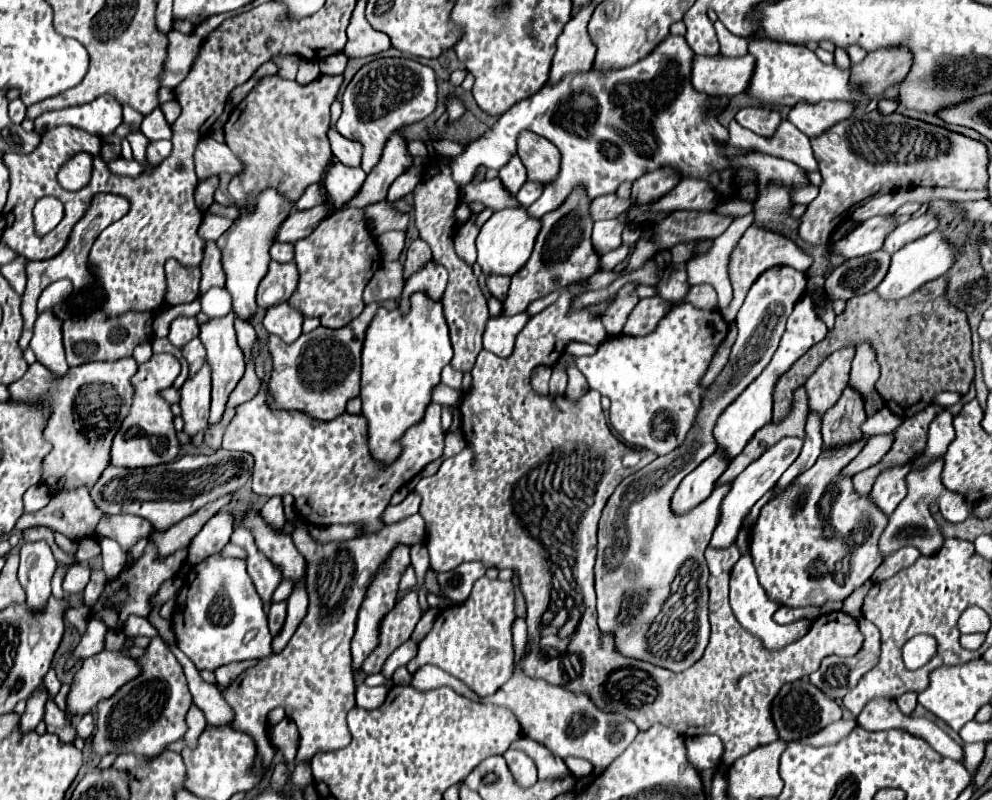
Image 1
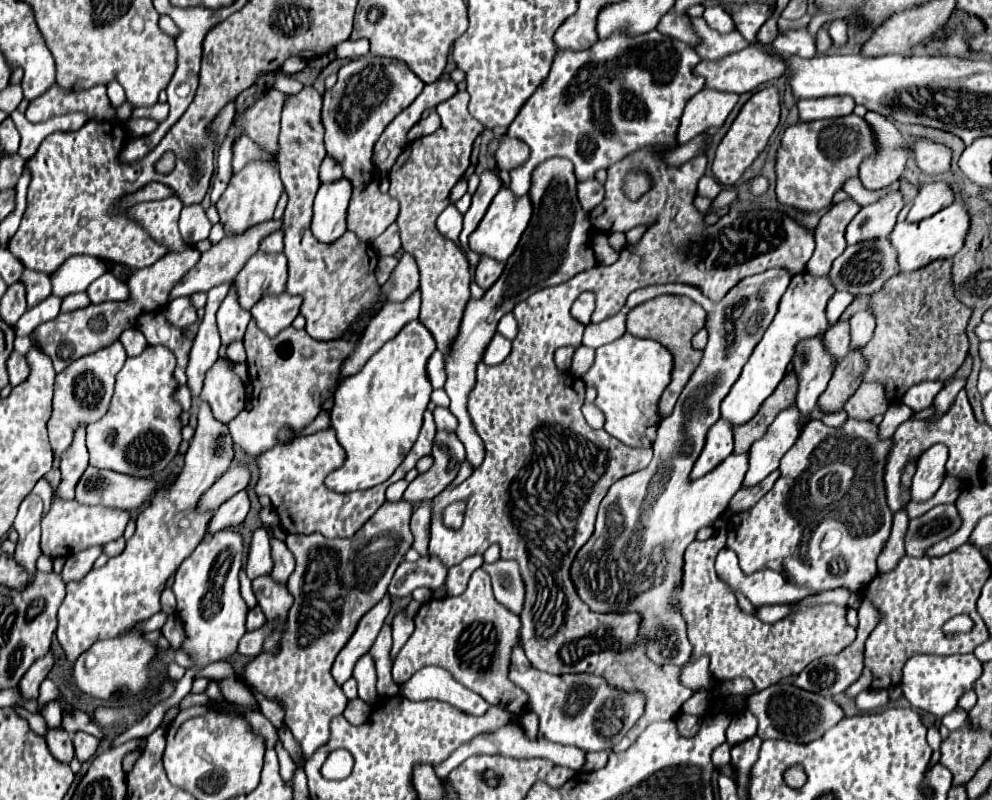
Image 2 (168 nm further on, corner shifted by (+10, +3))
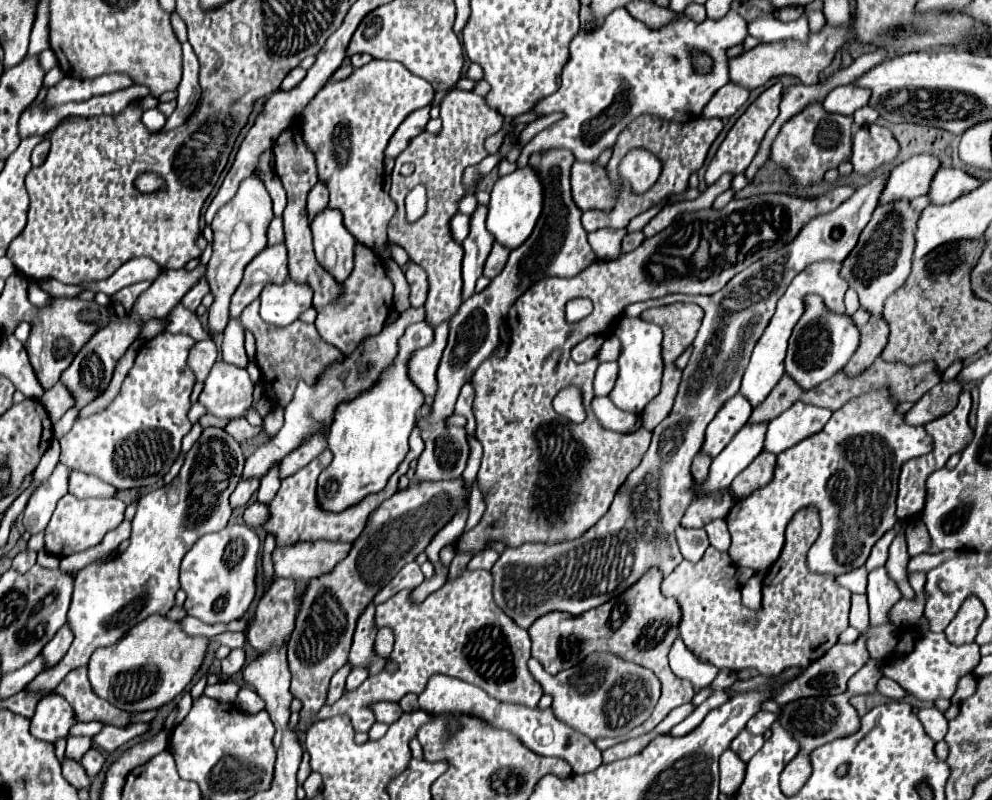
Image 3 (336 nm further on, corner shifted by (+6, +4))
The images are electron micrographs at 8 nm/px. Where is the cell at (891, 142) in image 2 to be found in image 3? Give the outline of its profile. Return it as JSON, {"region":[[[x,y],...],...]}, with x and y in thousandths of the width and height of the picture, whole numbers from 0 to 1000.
{"region":[[[873,156],[859,171],[859,206],[867,219],[881,214],[887,206],[899,204],[907,184],[899,166],[887,156]]]}

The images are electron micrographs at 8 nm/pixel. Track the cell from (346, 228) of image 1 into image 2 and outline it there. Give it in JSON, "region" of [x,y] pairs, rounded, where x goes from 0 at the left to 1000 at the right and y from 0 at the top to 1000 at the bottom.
{"region":[[[310,108],[302,118],[292,120],[284,138],[282,163],[282,220],[290,243],[286,265],[286,318],[290,323],[290,355],[288,365],[304,370],[302,393],[308,398],[308,415],[319,425],[343,423],[349,413],[363,413],[363,393],[379,378],[383,355],[379,353],[379,318],[371,303],[365,303],[357,290],[347,290],[337,305],[317,300],[313,290],[315,255],[323,235],[321,215],[329,195],[325,180],[325,118]]]}

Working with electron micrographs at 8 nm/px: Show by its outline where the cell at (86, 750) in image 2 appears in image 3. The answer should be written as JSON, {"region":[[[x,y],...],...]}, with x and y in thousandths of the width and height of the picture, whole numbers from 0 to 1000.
{"region":[[[91,936],[83,949],[83,959],[89,966],[89,971],[97,971],[101,966],[103,956],[105,956],[105,946],[97,936]]]}

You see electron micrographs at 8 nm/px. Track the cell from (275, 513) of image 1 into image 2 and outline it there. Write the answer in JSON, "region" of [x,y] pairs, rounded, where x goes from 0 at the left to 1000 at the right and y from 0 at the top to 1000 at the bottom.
{"region":[[[272,660],[270,670],[272,670],[272,683],[274,683],[274,695],[276,695],[276,713],[274,713],[274,723],[280,728],[288,728],[292,715],[296,713],[296,695],[294,690],[288,685],[288,680],[284,675],[280,675]]]}

